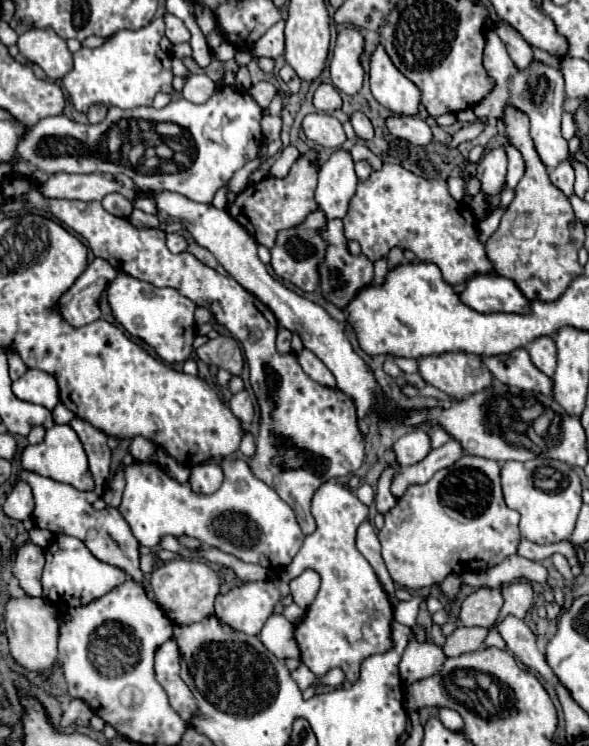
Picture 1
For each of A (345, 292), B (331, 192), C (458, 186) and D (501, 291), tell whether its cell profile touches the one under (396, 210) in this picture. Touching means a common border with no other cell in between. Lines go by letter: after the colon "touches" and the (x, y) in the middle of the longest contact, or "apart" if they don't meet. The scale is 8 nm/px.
A: touches (343, 228)
B: touches (350, 199)
C: touches (450, 193)
D: touches (480, 273)

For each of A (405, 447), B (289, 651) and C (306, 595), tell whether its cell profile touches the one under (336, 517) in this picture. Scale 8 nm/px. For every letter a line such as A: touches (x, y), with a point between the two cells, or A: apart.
A: apart
B: touches (297, 642)
C: touches (319, 583)

